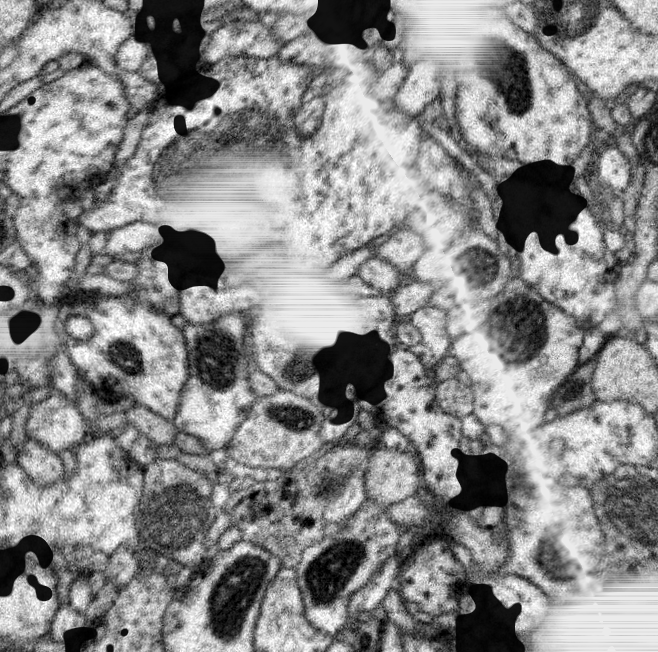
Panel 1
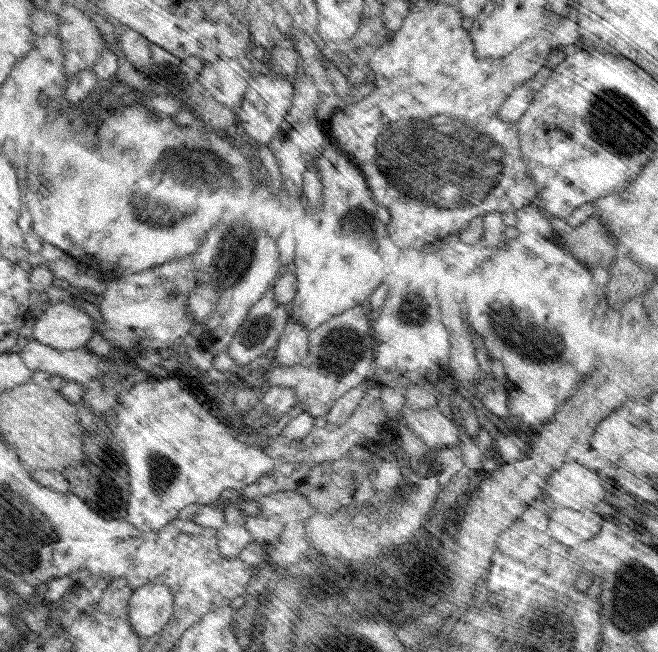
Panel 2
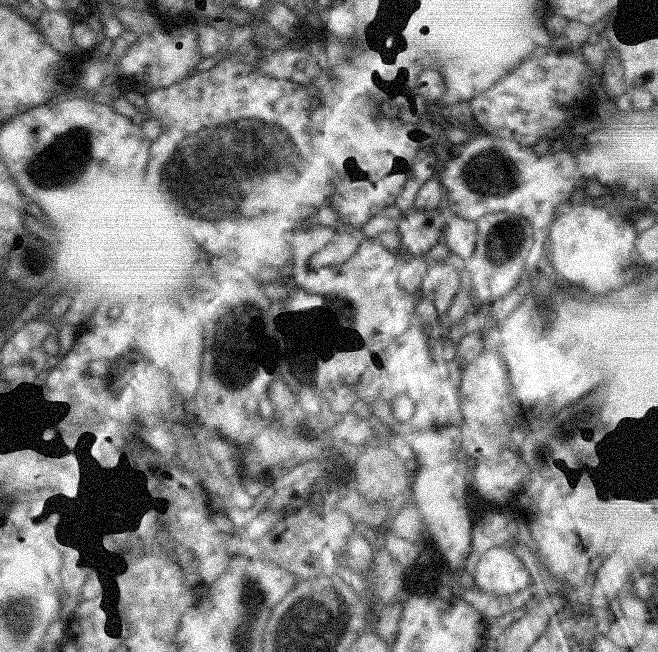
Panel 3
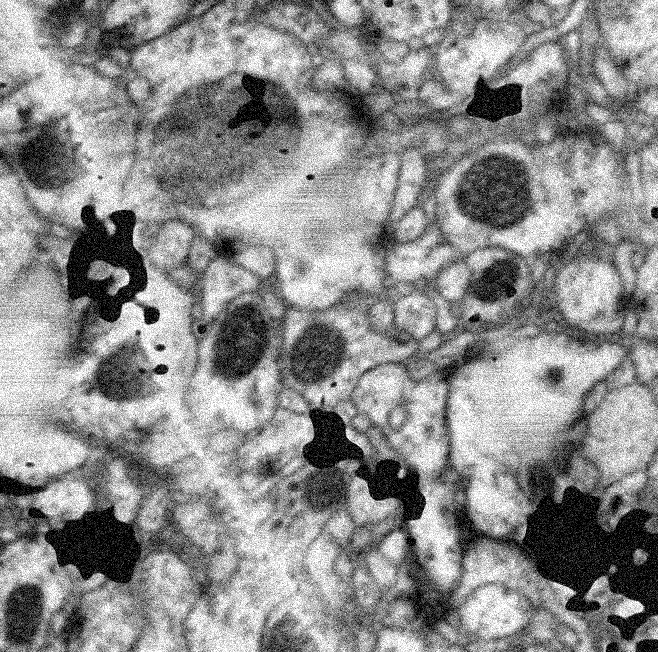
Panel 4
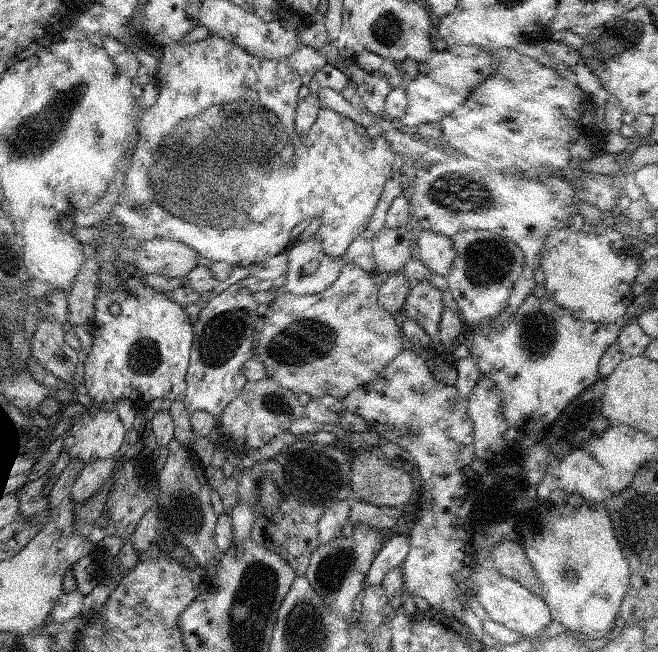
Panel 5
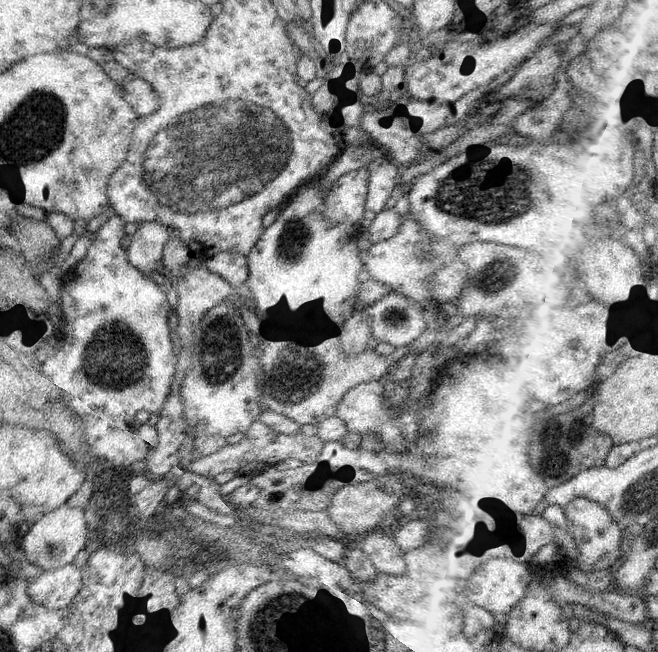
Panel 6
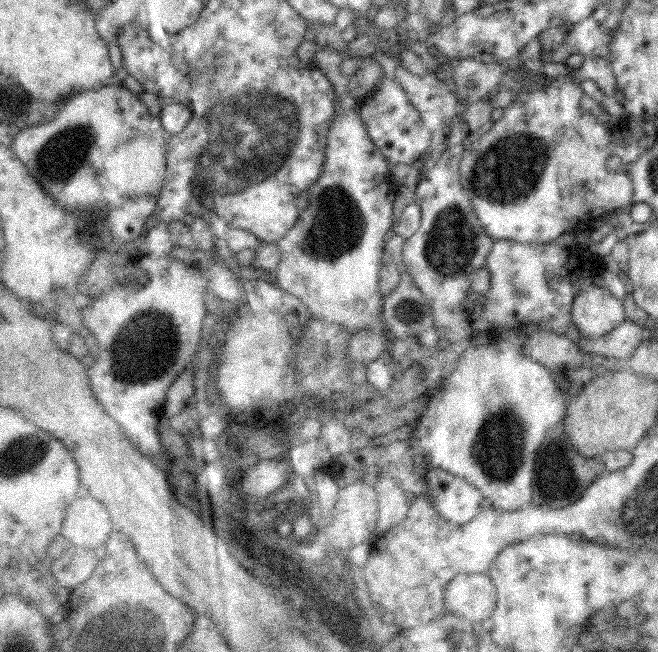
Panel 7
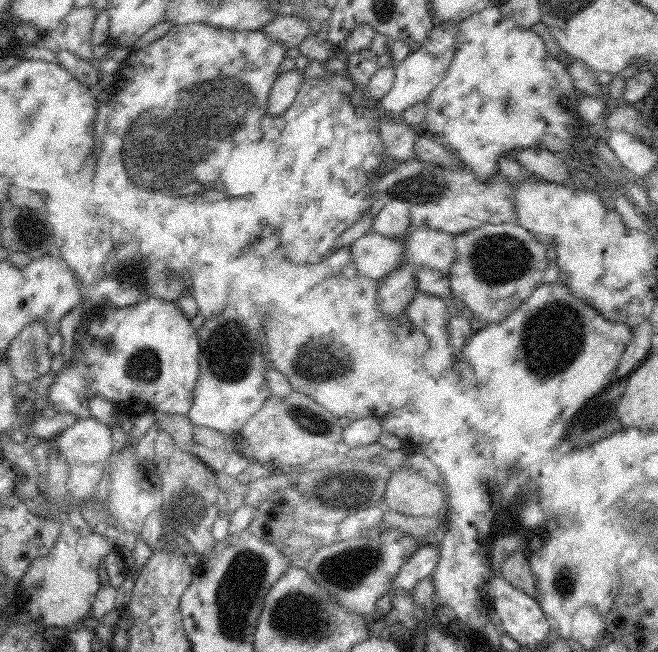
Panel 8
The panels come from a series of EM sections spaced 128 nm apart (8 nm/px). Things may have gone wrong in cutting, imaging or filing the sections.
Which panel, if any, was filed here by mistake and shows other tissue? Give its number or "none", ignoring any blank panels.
none

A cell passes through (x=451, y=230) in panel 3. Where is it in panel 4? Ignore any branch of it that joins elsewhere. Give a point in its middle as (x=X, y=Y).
(x=454, y=280)

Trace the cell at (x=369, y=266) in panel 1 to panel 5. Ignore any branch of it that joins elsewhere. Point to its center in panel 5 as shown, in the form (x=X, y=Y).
(x=392, y=249)

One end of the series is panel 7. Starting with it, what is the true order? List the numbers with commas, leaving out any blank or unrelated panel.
7, 2, 6, 4, 3, 5, 8, 1

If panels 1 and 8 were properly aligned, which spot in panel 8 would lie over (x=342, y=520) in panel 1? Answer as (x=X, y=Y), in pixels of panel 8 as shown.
(x=365, y=522)

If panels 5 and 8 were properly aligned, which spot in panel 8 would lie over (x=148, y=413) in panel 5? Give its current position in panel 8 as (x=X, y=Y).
(x=142, y=427)

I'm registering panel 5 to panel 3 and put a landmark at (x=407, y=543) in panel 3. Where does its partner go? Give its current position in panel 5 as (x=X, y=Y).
(x=398, y=556)

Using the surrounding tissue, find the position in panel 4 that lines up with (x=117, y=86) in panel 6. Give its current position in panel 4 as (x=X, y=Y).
(x=123, y=86)

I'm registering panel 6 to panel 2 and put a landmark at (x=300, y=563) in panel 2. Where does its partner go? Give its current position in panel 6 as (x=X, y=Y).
(x=308, y=549)

